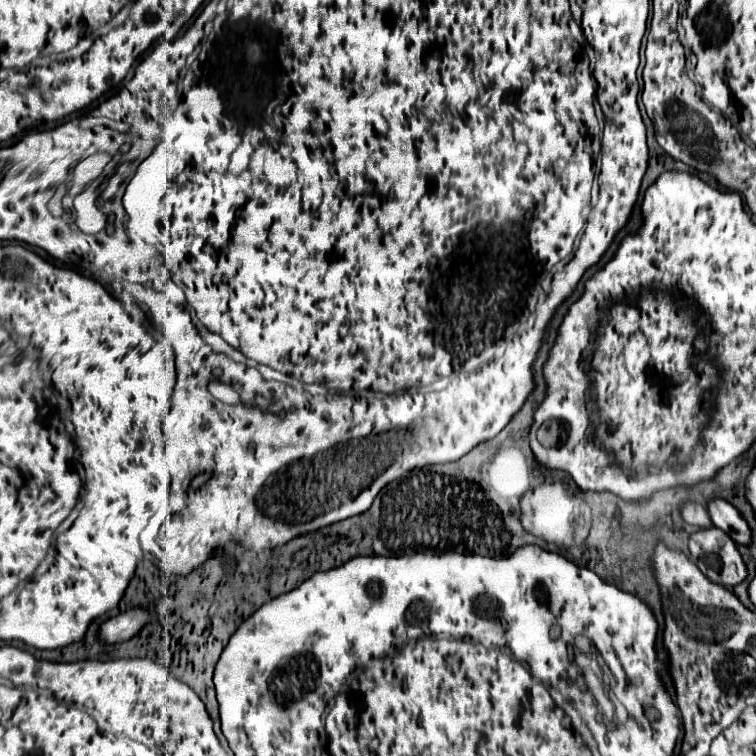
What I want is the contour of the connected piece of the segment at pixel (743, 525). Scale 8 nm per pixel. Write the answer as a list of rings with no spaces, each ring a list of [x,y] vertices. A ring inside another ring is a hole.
[[[716,498],[708,504],[708,512],[712,516],[714,526],[724,530],[736,544],[750,546],[752,544],[752,530],[748,522],[742,518],[742,514],[726,500]]]

